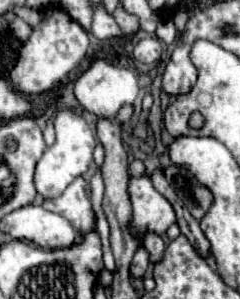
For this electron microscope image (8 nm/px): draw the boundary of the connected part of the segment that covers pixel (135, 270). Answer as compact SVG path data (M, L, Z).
M139 248L133 256L133 262L131 262L131 274L133 276L143 276L147 266L149 266L149 252L145 248Z

